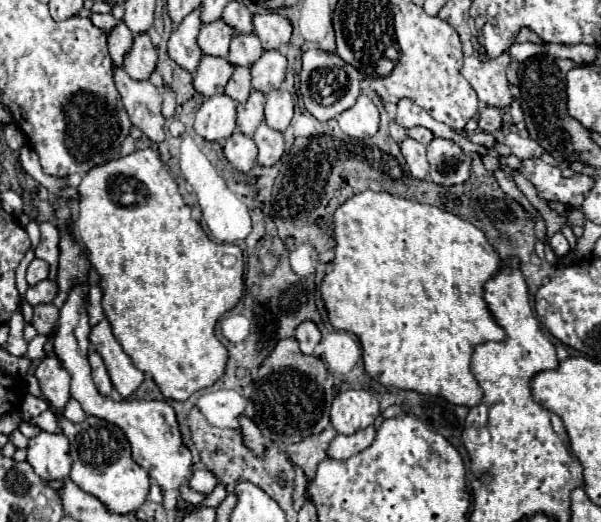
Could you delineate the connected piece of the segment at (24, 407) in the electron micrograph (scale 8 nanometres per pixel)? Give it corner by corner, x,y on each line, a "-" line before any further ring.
24,395
22,403
20,403
20,417
24,421
28,421
30,417
36,417
36,415
40,415
46,409
48,409
48,403
44,399
38,399
34,395

